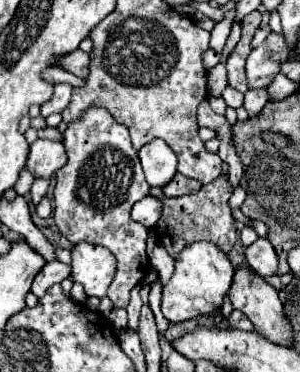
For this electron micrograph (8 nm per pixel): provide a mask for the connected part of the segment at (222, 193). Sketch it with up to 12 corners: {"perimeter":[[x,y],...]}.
{"perimeter":[[225,177],[193,195],[163,199],[167,253],[211,241],[223,253],[239,239]]}

